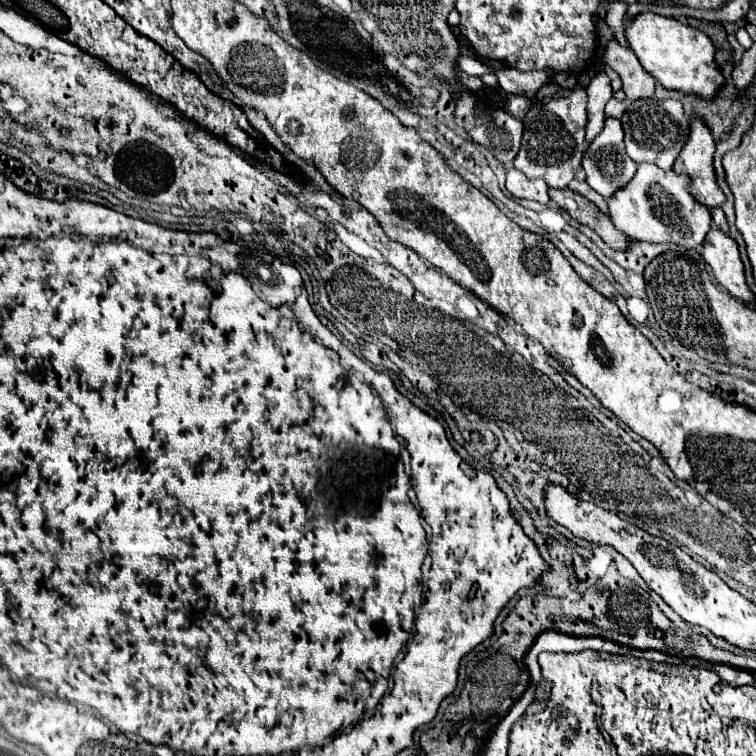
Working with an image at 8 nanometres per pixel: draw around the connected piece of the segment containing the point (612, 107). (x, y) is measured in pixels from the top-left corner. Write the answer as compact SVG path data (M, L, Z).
M611 98L605 106L605 114L613 116L613 118L621 118L621 114L625 112L625 106L627 106L627 102L619 102L617 98Z

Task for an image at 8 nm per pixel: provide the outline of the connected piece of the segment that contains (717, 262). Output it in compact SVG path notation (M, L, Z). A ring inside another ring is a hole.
M711 228L709 234L705 236L701 256L705 262L711 266L715 280L735 298L749 302L753 294L749 292L745 284L745 274L743 274L743 262L739 258L739 248L737 242L723 234L721 230Z

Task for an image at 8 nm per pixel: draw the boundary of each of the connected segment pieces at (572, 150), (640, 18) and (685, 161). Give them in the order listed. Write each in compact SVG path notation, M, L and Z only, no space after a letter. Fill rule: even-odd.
M571 92L569 98L531 106L527 118L523 118L523 142L517 158L513 160L515 168L527 178L543 178L551 188L567 188L581 168L581 156L585 150L585 106L585 92Z
M653 12L637 14L627 24L625 38L641 66L669 90L693 92L703 98L711 98L725 82L715 64L715 48L711 40L701 30L695 30L675 18L659 16Z
M699 116L691 118L689 142L677 156L673 170L689 174L693 178L691 194L709 208L721 206L725 202L725 194L717 184L713 154L715 154L715 140L709 126Z

